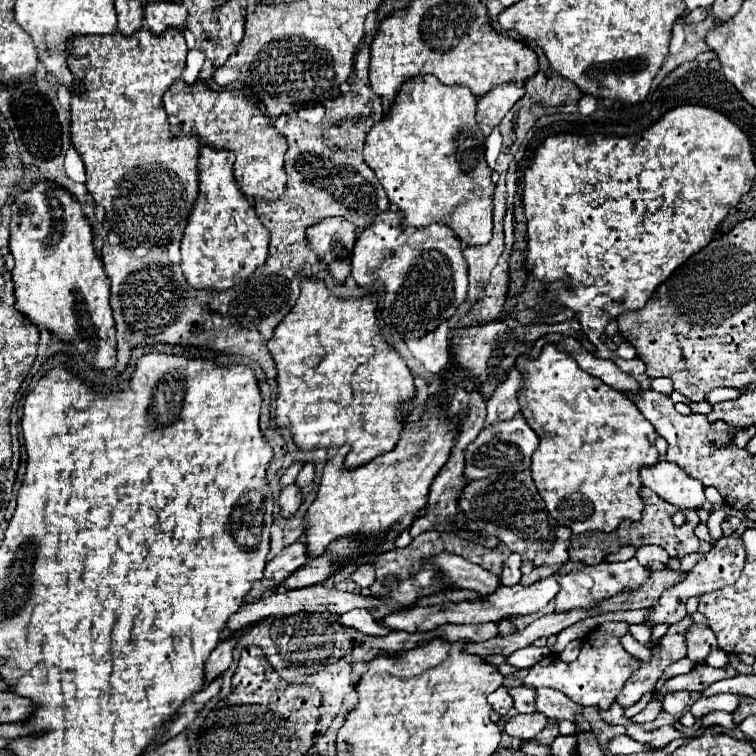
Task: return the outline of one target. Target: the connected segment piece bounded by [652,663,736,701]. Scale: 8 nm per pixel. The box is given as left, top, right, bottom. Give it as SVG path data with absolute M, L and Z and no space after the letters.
M700 663L688 675L678 675L678 677L668 679L660 691L654 691L652 697L656 701L662 701L666 693L676 693L676 691L704 691L714 681L732 677L734 673L736 673L736 669L730 667L730 665L726 665L722 669L714 669L714 667L706 665L706 663Z

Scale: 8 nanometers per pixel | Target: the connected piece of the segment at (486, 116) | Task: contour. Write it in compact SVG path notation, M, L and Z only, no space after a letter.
M506 83L492 87L486 95L478 99L478 109L476 109L476 121L484 133L484 137L490 135L490 131L504 119L504 115L512 109L512 105L524 95L524 85L522 83Z

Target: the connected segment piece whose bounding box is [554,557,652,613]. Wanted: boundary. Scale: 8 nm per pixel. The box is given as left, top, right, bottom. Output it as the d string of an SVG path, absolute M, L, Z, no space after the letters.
M628 559L624 563L600 563L594 567L584 567L582 571L572 571L570 575L562 575L562 579L558 579L560 583L560 593L554 597L554 605L556 611L570 611L570 609L584 609L584 611L594 611L596 605L604 599L610 599L618 593L624 591L634 591L638 589L642 583L646 583L646 579L652 575L652 571L646 565L640 565L638 559Z

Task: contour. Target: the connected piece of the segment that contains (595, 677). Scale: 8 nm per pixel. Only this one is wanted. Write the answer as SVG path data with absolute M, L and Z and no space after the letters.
M602 623L592 633L586 635L582 651L576 661L564 663L554 655L548 655L536 663L524 679L524 687L550 687L562 691L578 705L590 705L600 711L610 709L616 695L622 691L626 679L640 667L640 659L624 651L620 637L628 633L628 623Z

